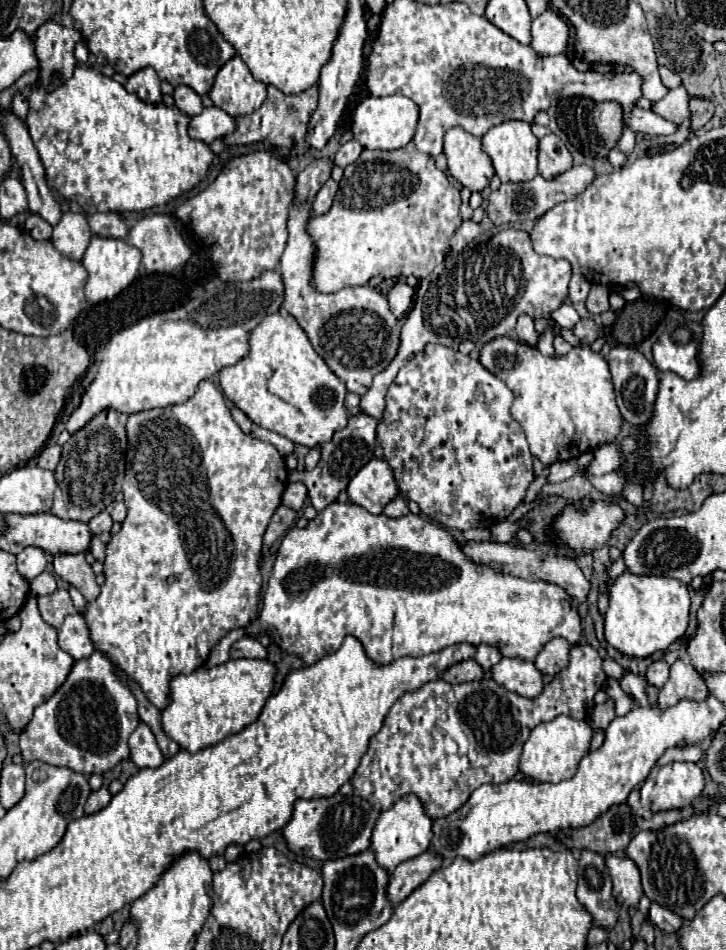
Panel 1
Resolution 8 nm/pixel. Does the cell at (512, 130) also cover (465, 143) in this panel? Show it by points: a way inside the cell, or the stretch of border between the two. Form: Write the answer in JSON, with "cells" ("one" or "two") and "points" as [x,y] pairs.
{"cells":"two","points":[[481,137],[482,150],[484,150],[484,152],[488,154],[489,159],[492,160],[492,166],[494,167],[495,175]]}

